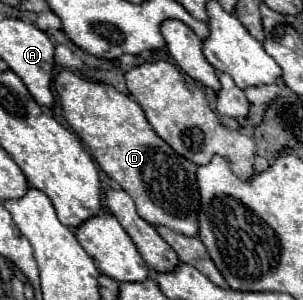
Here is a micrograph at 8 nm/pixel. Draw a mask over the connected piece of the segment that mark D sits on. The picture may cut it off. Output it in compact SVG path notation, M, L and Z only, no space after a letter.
M73 70L57 72L53 88L59 96L65 120L85 142L101 170L133 198L137 214L149 224L163 224L175 232L197 236L197 166L155 134L141 106L111 84L87 80Z

